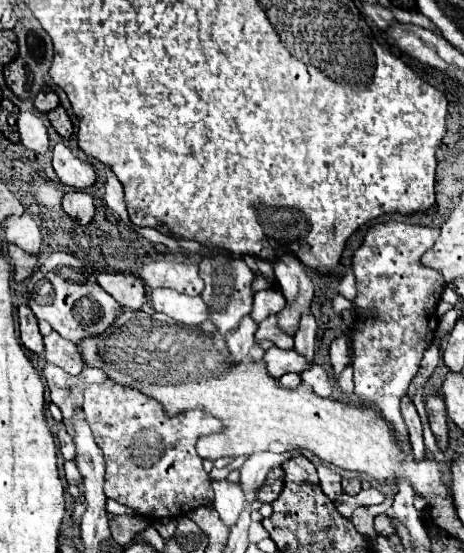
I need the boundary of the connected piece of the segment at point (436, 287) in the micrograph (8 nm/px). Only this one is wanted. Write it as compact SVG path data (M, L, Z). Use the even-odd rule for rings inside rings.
M385 222L385 224L375 224L367 232L363 244L353 252L353 272L357 278L357 290L359 290L359 294L353 302L359 308L357 322L353 326L355 360L351 364L353 372L355 372L353 374L355 394L361 402L373 406L379 412L379 416L383 416L387 422L391 422L395 440L405 454L411 452L411 442L409 442L409 432L407 432L405 420L401 416L401 398L407 396L407 388L419 370L423 352L435 338L435 330L439 324L435 308L445 290L443 276L431 268L421 266L421 262L419 262L419 258L435 244L437 236L439 236L439 228L415 226L415 224L403 224L403 222ZM373 310L379 314L379 318L375 318L375 320L371 318Z

